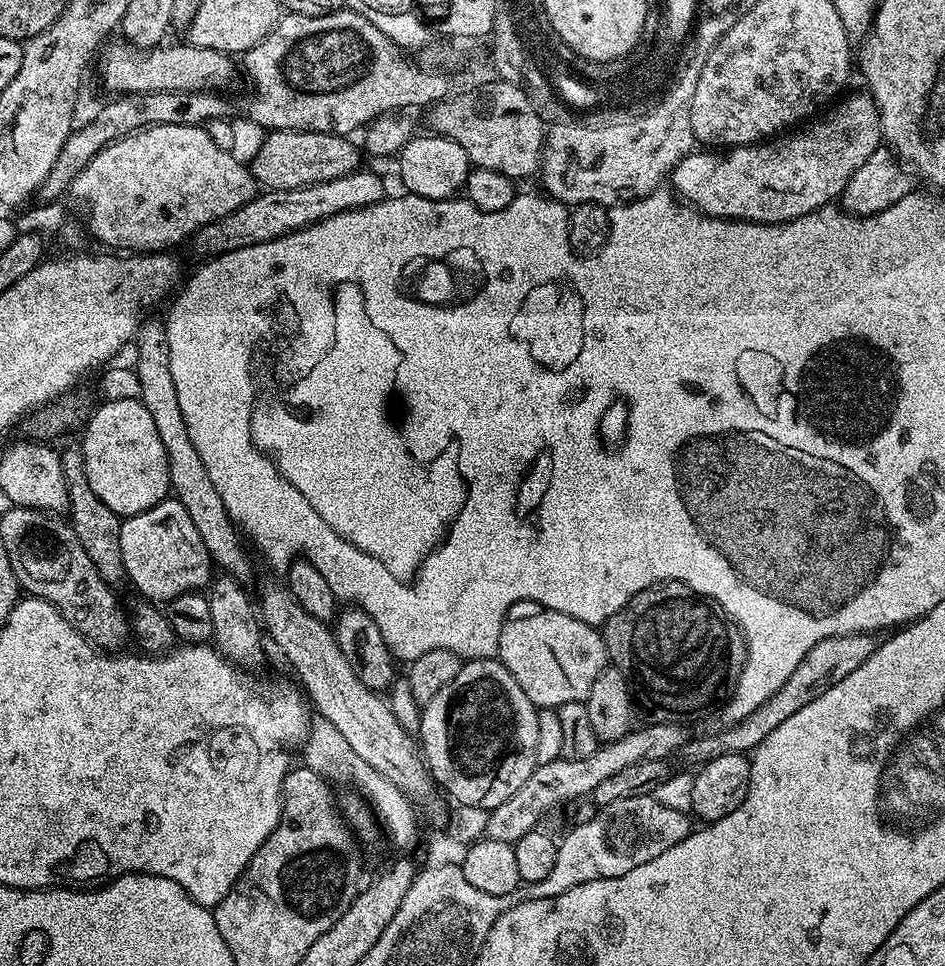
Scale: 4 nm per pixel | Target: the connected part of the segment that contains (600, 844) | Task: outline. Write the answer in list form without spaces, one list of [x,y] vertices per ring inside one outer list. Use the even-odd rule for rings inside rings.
[[[652,794],[618,798],[618,802],[603,805],[589,820],[566,833],[564,841],[557,843],[554,870],[550,870],[542,882],[527,885],[527,895],[534,900],[554,898],[582,882],[614,878],[634,870],[634,866],[646,866],[646,862],[658,858],[658,854],[670,850],[670,846],[678,846],[682,838],[694,831],[694,824],[688,819],[689,813],[662,806]]]

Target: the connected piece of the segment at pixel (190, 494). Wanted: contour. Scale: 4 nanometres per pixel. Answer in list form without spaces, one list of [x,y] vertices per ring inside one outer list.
[[[141,319],[134,337],[134,348],[135,344],[134,371],[140,387],[138,399],[146,406],[146,410],[150,410],[150,419],[158,430],[158,438],[162,438],[162,446],[168,459],[171,495],[178,502],[182,502],[182,506],[186,506],[186,514],[190,514],[206,546],[208,557],[219,571],[241,582],[248,582],[252,576],[252,560],[240,542],[241,533],[237,525],[232,523],[222,502],[222,494],[218,494],[214,482],[210,482],[210,474],[206,474],[206,466],[202,463],[198,450],[194,450],[194,442],[190,442],[190,430],[186,430],[186,418],[182,418],[182,410],[178,406],[178,390],[174,390],[174,378],[170,374],[170,350],[165,321]]]

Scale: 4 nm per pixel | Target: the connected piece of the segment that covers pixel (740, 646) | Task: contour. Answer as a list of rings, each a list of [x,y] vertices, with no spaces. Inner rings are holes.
[[[682,580],[654,584],[630,598],[622,610],[615,612],[602,625],[602,635],[609,661],[626,674],[635,707],[639,711],[641,708],[653,724],[683,721],[683,716],[692,716],[711,704],[719,705],[725,698],[731,697],[748,657],[744,635],[719,604],[713,604],[707,596],[699,596],[695,588]]]

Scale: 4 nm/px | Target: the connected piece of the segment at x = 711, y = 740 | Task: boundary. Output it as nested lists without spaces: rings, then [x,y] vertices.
[[[869,633],[858,635],[836,635],[823,639],[818,645],[807,652],[805,658],[798,664],[790,678],[753,714],[739,720],[736,724],[725,725],[724,729],[689,737],[683,745],[686,747],[686,768],[701,768],[715,758],[725,757],[726,754],[748,754],[765,740],[775,727],[786,722],[795,711],[812,702],[818,694],[824,692],[830,685],[837,684],[847,674],[852,674],[876,649],[877,639]]]

